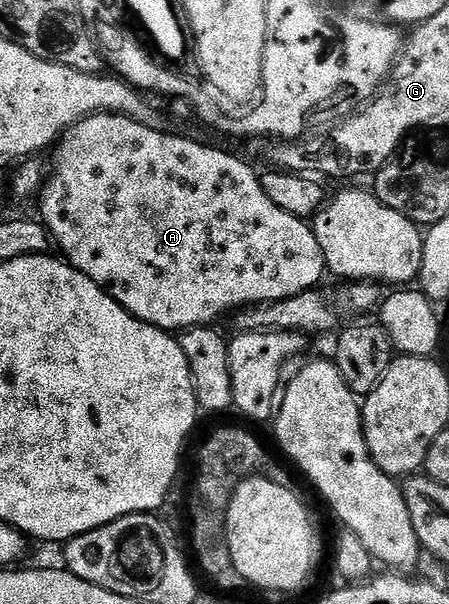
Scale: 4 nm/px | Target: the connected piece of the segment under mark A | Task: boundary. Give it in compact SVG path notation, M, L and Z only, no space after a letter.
M96 112L92 116L87 116L85 120L80 120L77 124L72 125L63 136L60 137L58 143L55 145L52 156L52 168L50 164L50 175L45 179L43 188L38 193L38 201L40 200L39 219L42 221L53 245L60 247L59 255L63 257L67 263L76 268L82 274L86 274L86 278L90 278L102 290L106 290L125 310L132 316L138 317L142 322L152 324L156 328L162 328L165 332L173 334L179 333L186 328L198 328L201 326L212 326L220 320L224 315L235 314L241 308L250 308L254 304L273 304L279 300L286 298L294 298L303 292L311 292L317 287L316 284L323 276L326 276L326 269L324 267L324 255L322 254L322 246L318 246L318 238L312 233L312 225L307 219L295 216L294 214L286 214L286 210L282 210L278 206L274 206L274 202L270 202L270 198L266 198L266 190L262 190L260 185L260 176L255 172L250 165L244 160L239 160L236 156L231 156L228 152L223 152L220 148L211 148L208 144L199 144L196 140L187 140L184 136L171 136L171 131L165 130L159 132L150 126L146 126L137 120L131 120L129 116L122 116L119 112Z

